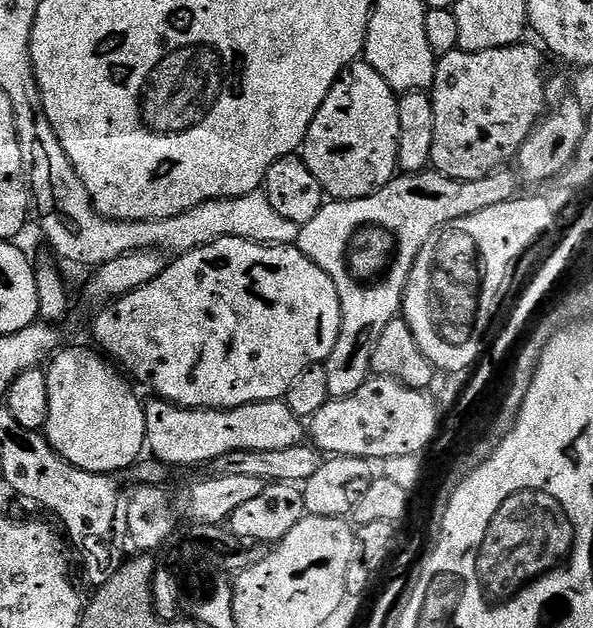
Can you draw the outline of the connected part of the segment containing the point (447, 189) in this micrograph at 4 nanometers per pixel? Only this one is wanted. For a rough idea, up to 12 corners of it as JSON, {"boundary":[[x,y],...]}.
{"boundary":[[515,170],[404,173],[325,202],[300,251],[342,309],[332,398],[373,374],[426,241],[517,198]]}

